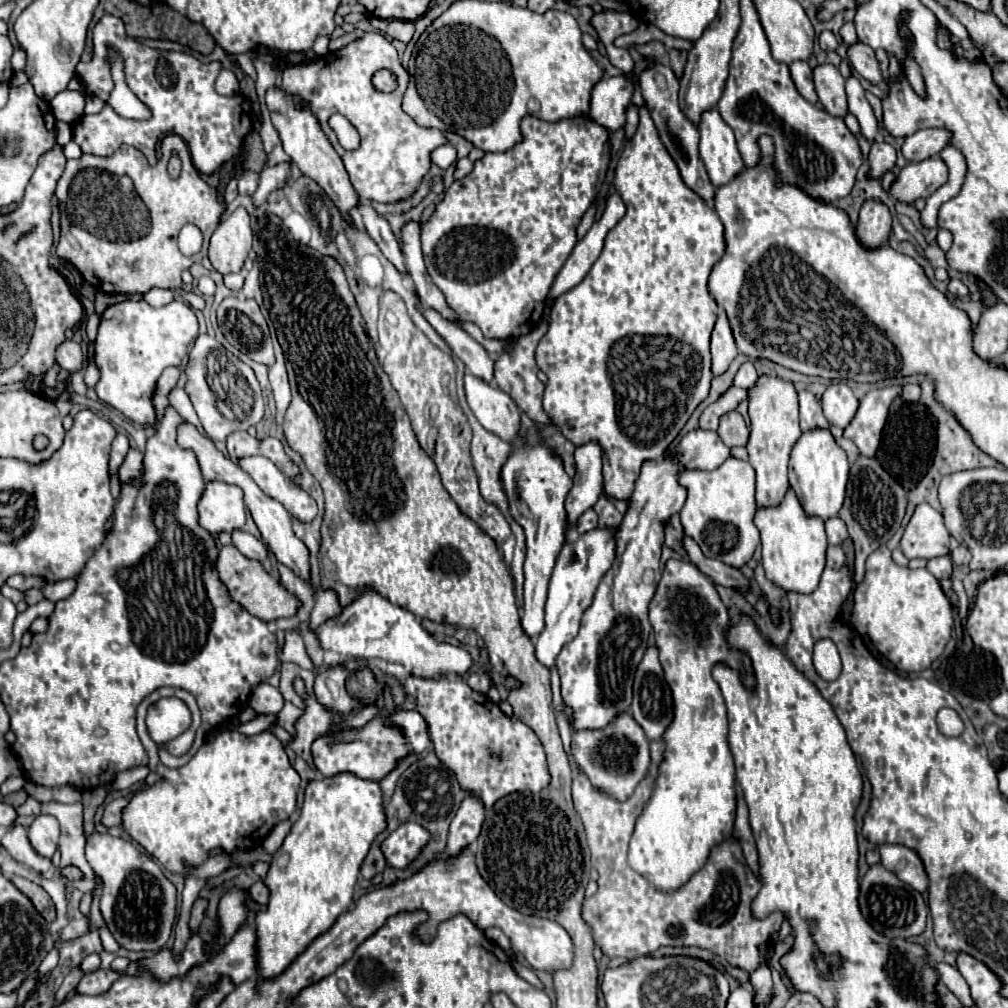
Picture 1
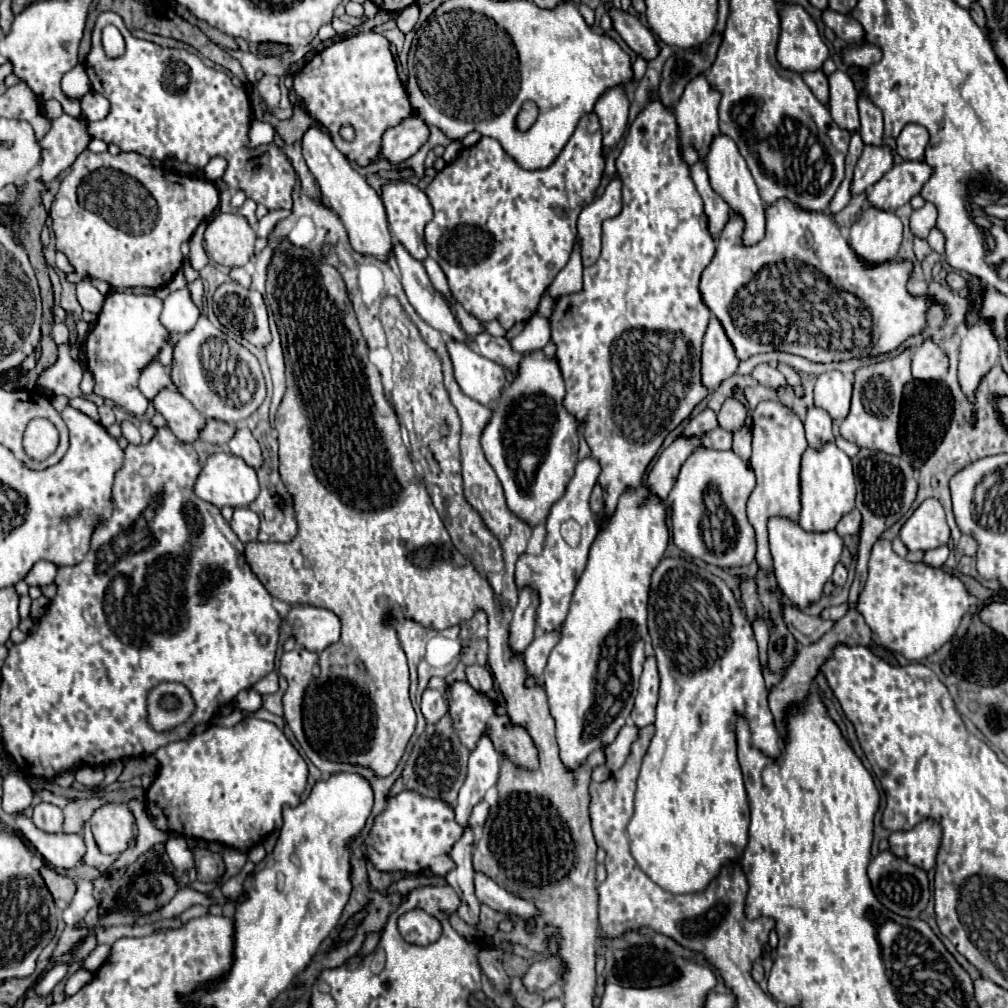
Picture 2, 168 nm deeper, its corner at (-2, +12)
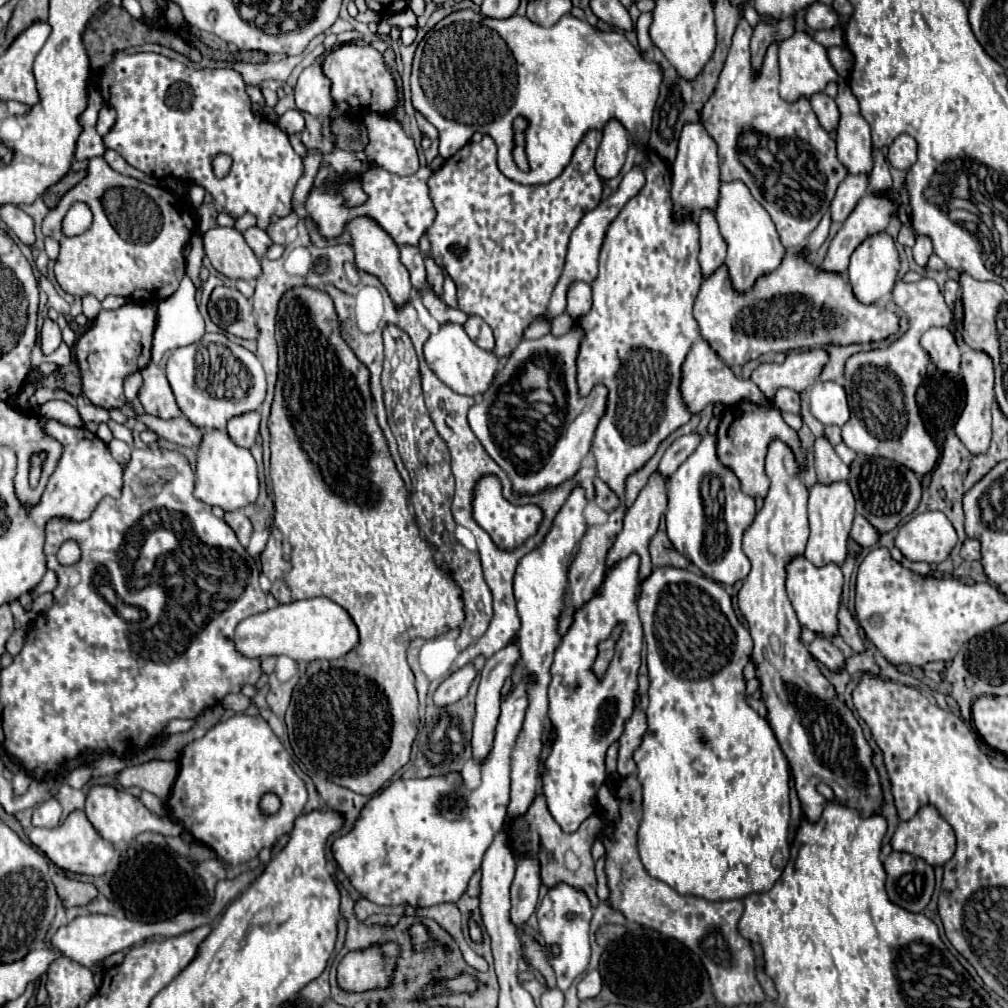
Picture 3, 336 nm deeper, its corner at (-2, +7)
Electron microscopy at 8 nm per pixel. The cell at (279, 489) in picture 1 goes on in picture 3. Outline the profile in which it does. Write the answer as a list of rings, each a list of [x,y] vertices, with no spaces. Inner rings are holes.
[[[246,413],[244,417],[234,417],[232,421],[228,421],[228,435],[238,447],[250,449],[256,439],[258,425],[260,425],[260,413]]]

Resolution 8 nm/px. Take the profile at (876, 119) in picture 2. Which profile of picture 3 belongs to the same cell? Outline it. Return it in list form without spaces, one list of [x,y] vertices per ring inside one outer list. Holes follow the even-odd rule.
[[[880,149],[872,151],[872,159],[874,159],[874,167],[870,171],[870,189],[872,191],[886,191],[892,187],[892,177],[888,171],[888,163],[886,157],[882,155]]]

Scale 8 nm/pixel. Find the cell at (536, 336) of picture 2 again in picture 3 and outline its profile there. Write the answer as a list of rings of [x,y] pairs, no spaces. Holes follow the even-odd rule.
[[[446,323],[446,325],[442,325],[442,329],[436,335],[430,335],[430,339],[424,345],[424,357],[426,357],[428,365],[434,369],[434,373],[452,391],[456,391],[460,395],[468,395],[468,397],[486,393],[500,367],[500,359],[494,353],[482,351],[478,345],[474,345],[470,341],[470,337],[464,333],[464,327],[456,325],[456,323]]]

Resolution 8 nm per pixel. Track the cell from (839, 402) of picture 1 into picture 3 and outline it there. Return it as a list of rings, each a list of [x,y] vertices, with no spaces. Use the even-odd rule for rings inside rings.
[[[816,381],[808,393],[814,417],[822,425],[844,425],[850,417],[844,387],[836,381]]]

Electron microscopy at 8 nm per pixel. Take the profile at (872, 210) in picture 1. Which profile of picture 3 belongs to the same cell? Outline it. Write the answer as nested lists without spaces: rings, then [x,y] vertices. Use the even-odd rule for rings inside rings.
[[[880,231],[880,233],[870,235],[866,241],[862,241],[856,247],[856,251],[850,257],[848,279],[850,279],[852,291],[856,293],[856,297],[868,305],[868,303],[876,303],[882,297],[892,293],[894,283],[898,279],[898,269],[900,269],[900,257],[896,251],[896,243],[886,231]]]

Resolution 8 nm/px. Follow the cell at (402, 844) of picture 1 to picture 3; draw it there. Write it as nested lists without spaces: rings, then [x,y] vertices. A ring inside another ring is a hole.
[[[526,673],[522,681],[502,701],[494,747],[484,765],[480,767],[482,783],[478,789],[468,791],[462,785],[458,773],[428,779],[396,779],[368,801],[354,829],[332,843],[332,853],[338,861],[338,867],[348,875],[350,883],[358,889],[362,897],[378,905],[406,903],[412,907],[432,907],[438,903],[456,901],[466,891],[470,877],[480,867],[486,849],[490,847],[494,835],[502,829],[506,819],[506,809],[510,803],[510,753],[526,717],[530,683],[532,677]]]

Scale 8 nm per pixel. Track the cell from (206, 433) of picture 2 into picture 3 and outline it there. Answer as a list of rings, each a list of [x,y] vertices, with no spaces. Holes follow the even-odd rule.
[[[142,415],[138,417],[138,421],[142,421],[148,429],[156,431],[160,437],[184,445],[184,447],[198,447],[202,443],[202,435],[204,431],[194,427],[186,417],[176,417],[172,421],[164,421],[160,417],[152,417],[152,415]]]

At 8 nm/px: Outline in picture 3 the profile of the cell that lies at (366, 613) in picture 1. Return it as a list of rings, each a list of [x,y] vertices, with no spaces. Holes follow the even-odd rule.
[[[326,597],[278,605],[276,609],[240,621],[236,627],[236,649],[246,657],[288,655],[294,661],[310,663],[316,659],[338,659],[351,651],[358,641],[358,630],[352,619],[340,609],[340,605]]]

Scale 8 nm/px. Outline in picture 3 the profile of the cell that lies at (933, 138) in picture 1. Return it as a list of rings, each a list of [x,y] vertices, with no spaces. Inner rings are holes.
[[[900,135],[890,151],[888,151],[888,161],[896,169],[910,169],[916,163],[916,153],[918,153],[918,143],[910,135]]]

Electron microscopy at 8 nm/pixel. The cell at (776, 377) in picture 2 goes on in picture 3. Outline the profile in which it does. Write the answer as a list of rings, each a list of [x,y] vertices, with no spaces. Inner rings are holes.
[[[778,389],[774,395],[774,403],[782,409],[782,411],[792,411],[792,413],[800,413],[800,401],[798,401],[798,393],[792,389]]]

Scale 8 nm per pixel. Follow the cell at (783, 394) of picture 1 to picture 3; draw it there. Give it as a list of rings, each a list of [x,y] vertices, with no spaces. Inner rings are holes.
[[[770,441],[766,453],[766,475],[770,489],[764,507],[744,531],[742,549],[752,563],[752,571],[738,591],[738,607],[750,623],[754,639],[752,661],[758,665],[758,679],[764,689],[768,723],[794,771],[796,791],[802,811],[810,821],[818,821],[826,799],[816,791],[818,783],[834,789],[836,801],[858,807],[864,817],[880,811],[878,773],[870,763],[872,749],[864,739],[854,713],[836,697],[834,687],[818,671],[808,647],[800,643],[800,623],[786,595],[786,563],[802,555],[808,539],[808,489],[802,481],[802,467],[786,443]]]

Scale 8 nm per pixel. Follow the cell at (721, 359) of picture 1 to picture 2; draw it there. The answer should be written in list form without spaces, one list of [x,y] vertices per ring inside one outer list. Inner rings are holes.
[[[710,318],[710,324],[706,328],[700,362],[702,362],[702,384],[708,390],[718,388],[720,382],[730,378],[738,368],[734,348],[716,318]]]

